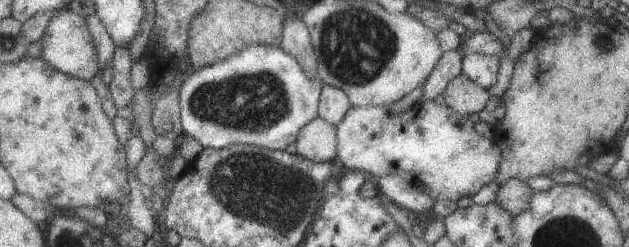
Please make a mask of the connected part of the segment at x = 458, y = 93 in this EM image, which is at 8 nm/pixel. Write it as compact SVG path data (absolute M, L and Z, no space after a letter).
M462 73L449 80L442 96L445 105L452 112L472 118L475 118L490 98L487 89L469 81L469 78Z

